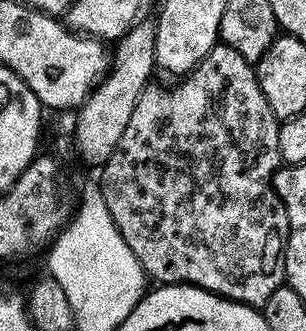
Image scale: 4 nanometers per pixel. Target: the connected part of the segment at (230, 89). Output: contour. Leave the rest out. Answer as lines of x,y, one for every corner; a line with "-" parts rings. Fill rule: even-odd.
222,42
216,44
213,50
209,50
209,54
206,58
204,58
193,71
188,72
186,76
182,77
176,84
179,84
176,88
154,88
154,86
148,86
144,88
142,94
137,98
137,106
133,106
133,114
129,114
129,126
125,126
125,134
121,134
121,142
117,142
113,154
101,168
101,172
103,172
103,185
101,185
101,191
105,198
105,206
109,206
109,214
117,226
121,238
125,238
129,250
133,250
137,262
143,267
144,273
146,273
150,279
152,276
153,279
159,280
155,282
158,282
163,286
169,284
189,284
192,288
203,288
205,291
214,294
214,296
223,297
224,300
236,300
239,304
261,306
267,301
269,294
273,294
273,290
284,287
285,284
285,254
287,253
289,218
287,217
287,208
281,202
279,195
275,192
273,183
275,173
278,172
281,167
281,161
279,159
279,125
281,121
273,114
273,110
269,110
269,102
265,102
265,94
261,94
261,86
259,85
259,80
255,76
255,69
252,61
241,58
241,54
237,54
237,50
233,50
228,44

